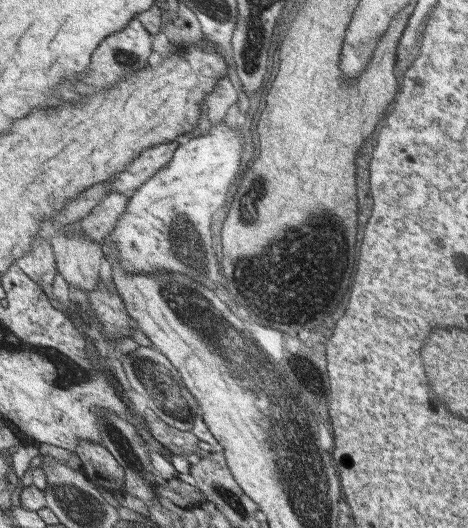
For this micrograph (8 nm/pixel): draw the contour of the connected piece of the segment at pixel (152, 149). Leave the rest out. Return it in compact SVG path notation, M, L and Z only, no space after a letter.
M177 140L164 141L143 149L138 158L135 158L123 172L118 172L112 180L108 180L107 183L112 184L112 192L129 193L141 186L160 168L166 166L178 145Z

